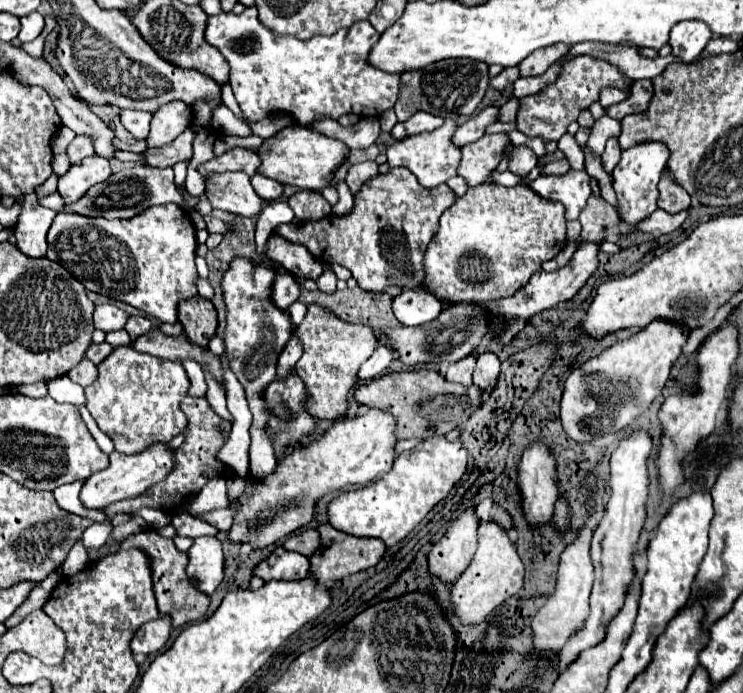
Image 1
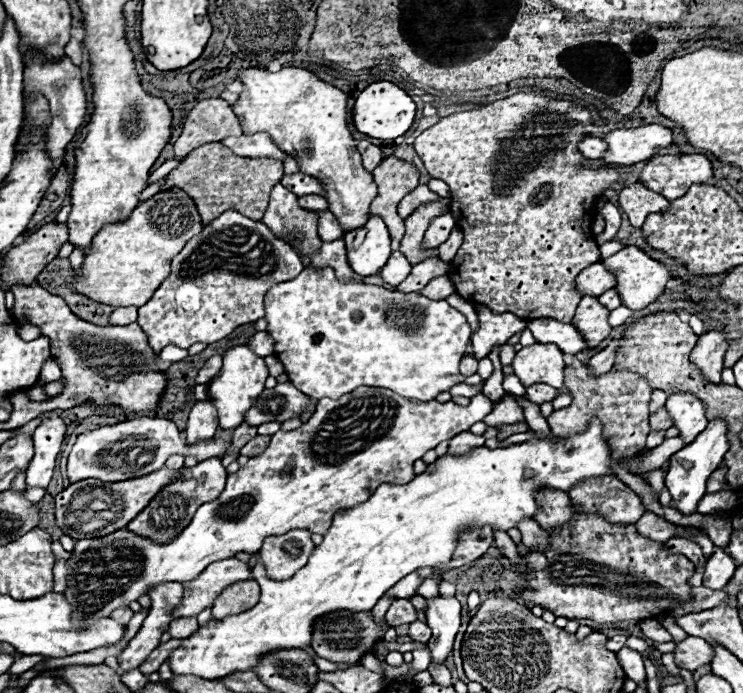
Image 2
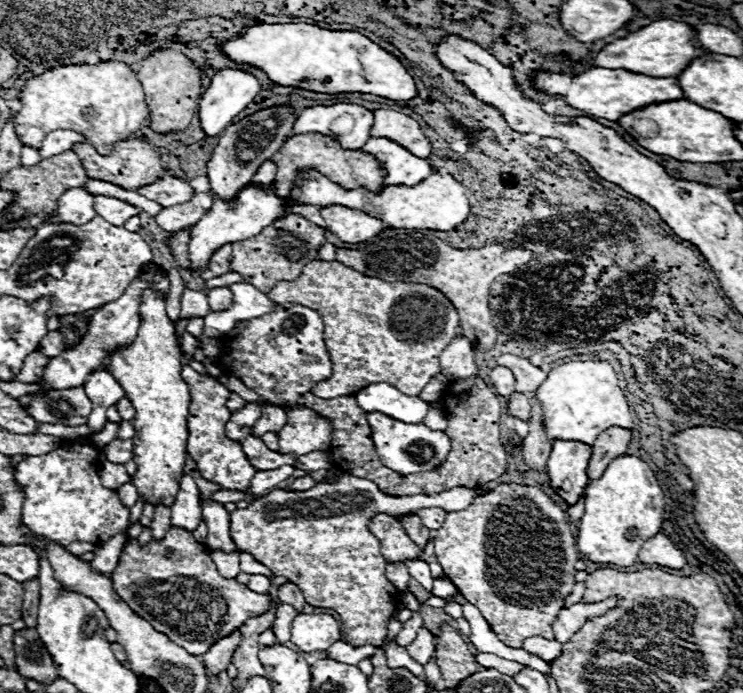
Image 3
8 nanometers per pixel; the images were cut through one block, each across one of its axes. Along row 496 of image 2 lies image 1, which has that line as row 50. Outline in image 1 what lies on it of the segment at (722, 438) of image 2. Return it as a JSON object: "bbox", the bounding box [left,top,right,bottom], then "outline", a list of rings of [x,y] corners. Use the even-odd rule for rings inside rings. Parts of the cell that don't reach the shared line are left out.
{"bbox":[670,20,712,62],"outline":[[[686,20],[678,22],[670,32],[670,46],[672,54],[682,58],[684,62],[694,62],[704,46],[710,42],[712,32],[700,20]]]}

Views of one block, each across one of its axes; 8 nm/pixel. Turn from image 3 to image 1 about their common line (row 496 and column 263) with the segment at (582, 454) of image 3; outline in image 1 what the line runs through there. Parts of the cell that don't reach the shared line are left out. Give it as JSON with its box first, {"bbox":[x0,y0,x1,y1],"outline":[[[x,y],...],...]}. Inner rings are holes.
{"bbox":[254,548,310,580],"outline":[[[276,548],[264,562],[254,568],[262,580],[302,580],[310,576],[310,560],[298,552]]]}

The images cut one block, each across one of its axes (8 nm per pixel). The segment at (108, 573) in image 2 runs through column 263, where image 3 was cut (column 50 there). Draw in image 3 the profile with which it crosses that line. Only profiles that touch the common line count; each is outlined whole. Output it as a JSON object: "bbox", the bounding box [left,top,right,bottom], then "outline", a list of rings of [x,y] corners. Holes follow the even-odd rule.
{"bbox":[14,440,130,546],"outline":[[[66,440],[46,456],[28,456],[18,462],[14,480],[24,492],[22,522],[46,540],[68,546],[72,542],[102,544],[130,526],[130,508],[126,508],[116,490],[100,484],[100,454],[86,440]]]}

